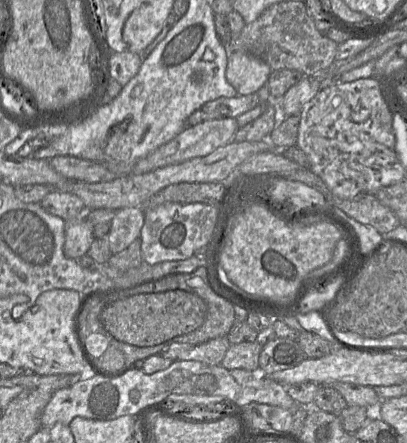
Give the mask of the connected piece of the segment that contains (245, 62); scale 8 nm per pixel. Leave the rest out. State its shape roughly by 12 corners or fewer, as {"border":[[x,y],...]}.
{"border":[[230,51],[225,76],[238,95],[250,95],[271,72],[262,59]]}

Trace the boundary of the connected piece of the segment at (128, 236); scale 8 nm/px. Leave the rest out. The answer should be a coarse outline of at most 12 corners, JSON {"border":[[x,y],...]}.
{"border":[[141,207],[115,211],[107,240],[112,254],[140,237]]}

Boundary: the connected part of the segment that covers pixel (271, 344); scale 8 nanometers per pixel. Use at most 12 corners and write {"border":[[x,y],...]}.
{"border":[[274,338],[262,346],[262,375],[306,359],[297,341]]}

